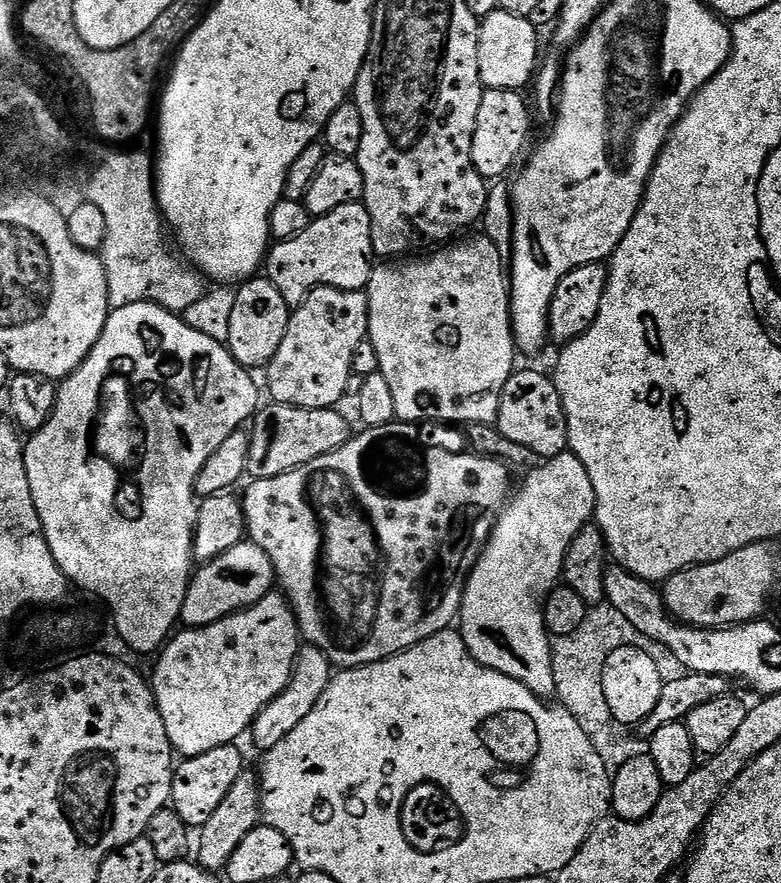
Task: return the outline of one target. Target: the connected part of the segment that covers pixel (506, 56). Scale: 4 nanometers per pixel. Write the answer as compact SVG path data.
M499 10L480 20L480 37L478 38L478 70L480 81L485 89L511 88L523 89L523 84L533 79L538 72L540 40L536 37L536 28L527 16L510 14Z

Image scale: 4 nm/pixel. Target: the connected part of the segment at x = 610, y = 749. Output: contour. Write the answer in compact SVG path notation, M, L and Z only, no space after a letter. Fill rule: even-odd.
M605 602L593 605L589 609L577 631L552 640L552 665L559 703L570 714L574 714L586 736L594 742L594 750L598 751L598 756L614 772L630 758L643 755L646 750L641 739L623 740L625 727L614 720L602 685L602 671L605 670L606 658L614 650L631 643L633 638L634 632L626 616Z

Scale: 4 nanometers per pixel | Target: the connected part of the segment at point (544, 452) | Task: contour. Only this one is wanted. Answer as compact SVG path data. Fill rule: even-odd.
M522 368L513 371L502 390L495 427L500 428L501 434L510 443L540 456L536 458L565 455L569 451L568 423L562 398L556 389L556 381L549 373L547 376L546 373L535 372L532 368Z

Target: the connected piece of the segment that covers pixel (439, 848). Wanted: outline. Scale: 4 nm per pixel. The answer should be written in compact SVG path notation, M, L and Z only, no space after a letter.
M416 780L404 796L400 796L400 808L396 808L396 824L400 824L400 836L404 836L404 849L407 856L444 856L444 852L452 852L452 848L460 848L468 836L472 836L472 820L468 820L468 812L460 808L460 800L452 796L452 791L440 780Z

